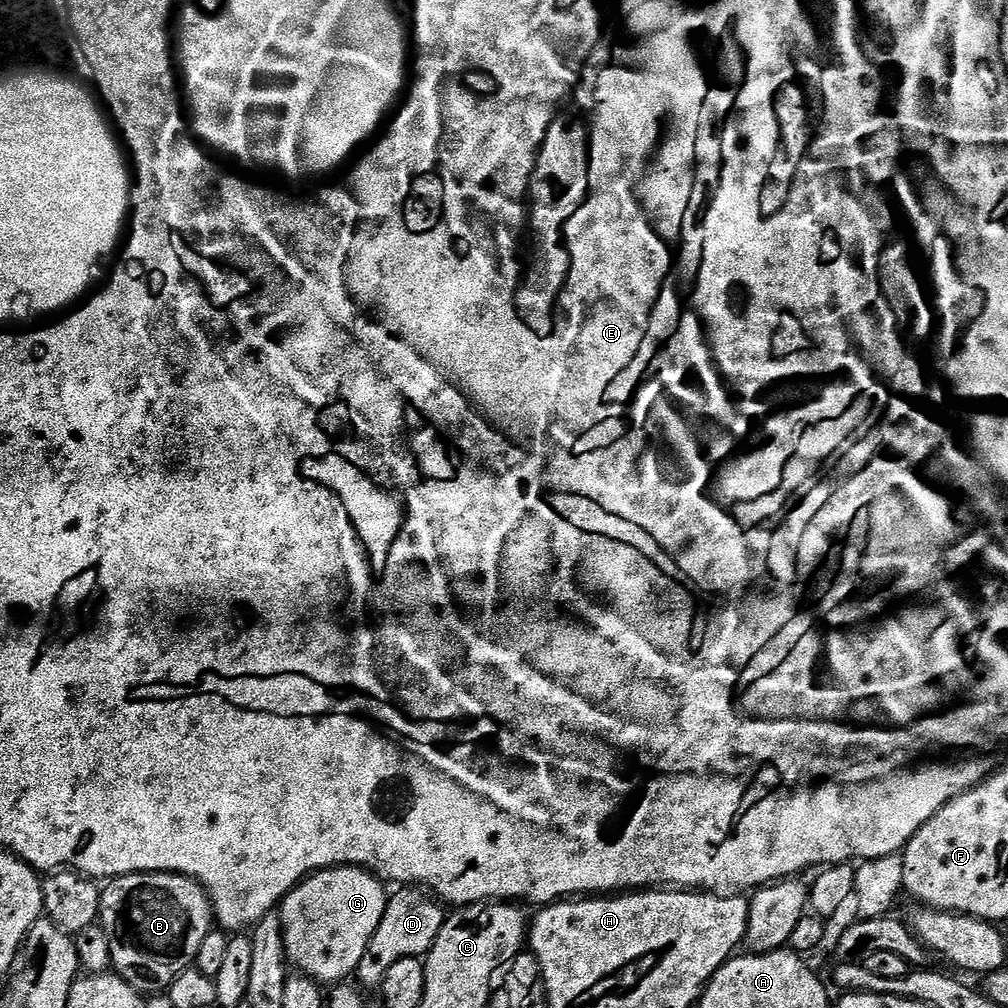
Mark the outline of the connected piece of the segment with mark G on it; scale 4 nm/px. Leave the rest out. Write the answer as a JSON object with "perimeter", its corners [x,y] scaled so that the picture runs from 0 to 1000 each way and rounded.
{"perimeter":[[[352,859],[323,861],[299,873],[276,901],[287,957],[295,965],[302,965],[321,978],[333,978],[344,973],[344,968],[356,961],[367,938],[367,931],[371,931],[371,923],[375,923],[375,915],[379,915],[379,907],[383,907],[387,885],[381,881],[384,881],[382,874],[372,865]]]}

